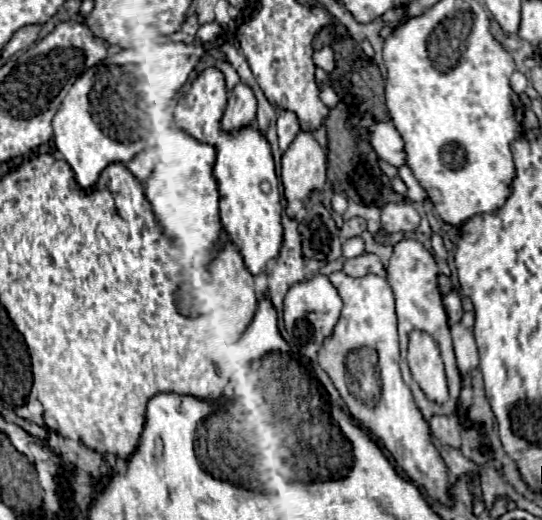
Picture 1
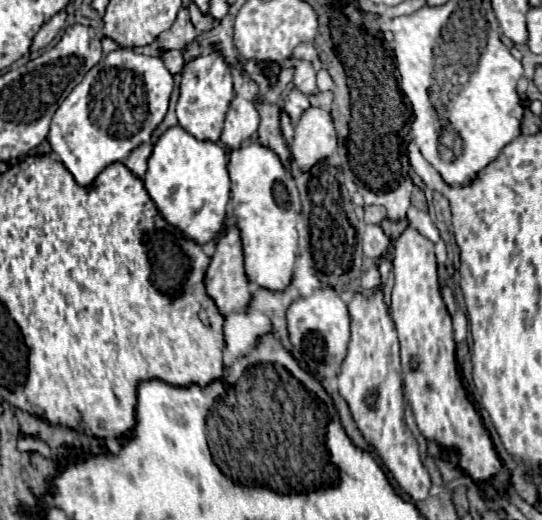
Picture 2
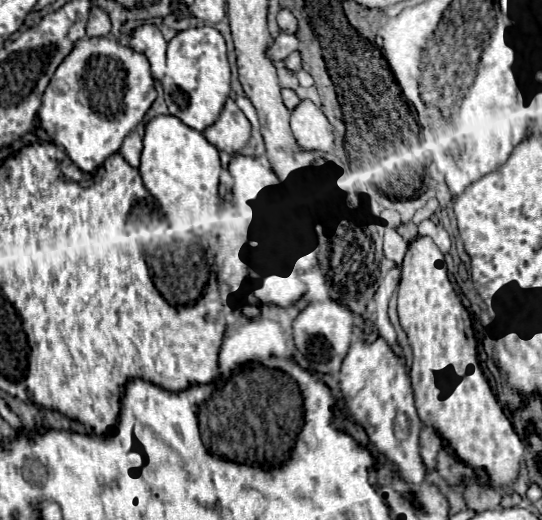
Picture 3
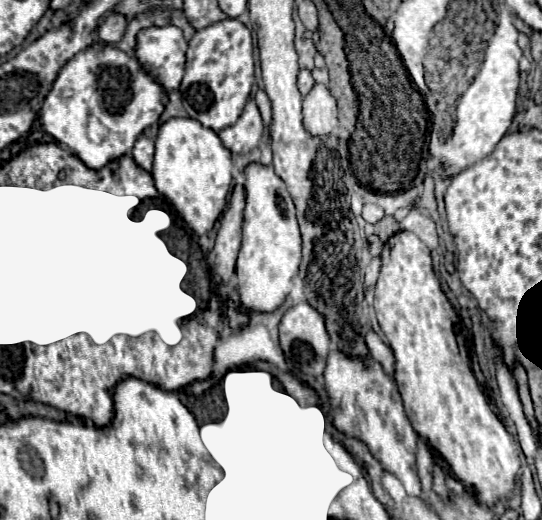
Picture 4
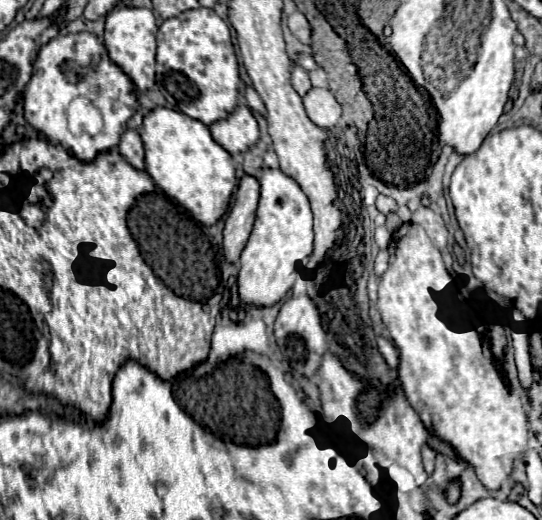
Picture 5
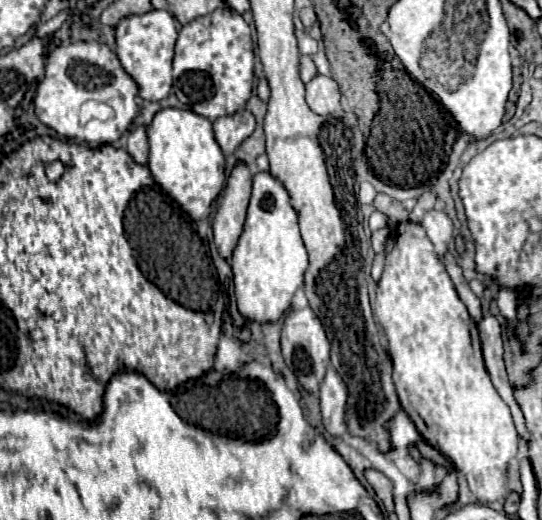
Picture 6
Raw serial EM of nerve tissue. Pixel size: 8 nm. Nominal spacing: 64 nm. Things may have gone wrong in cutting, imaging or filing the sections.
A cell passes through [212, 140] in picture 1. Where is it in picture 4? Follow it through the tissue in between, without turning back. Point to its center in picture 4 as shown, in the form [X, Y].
[221, 72]

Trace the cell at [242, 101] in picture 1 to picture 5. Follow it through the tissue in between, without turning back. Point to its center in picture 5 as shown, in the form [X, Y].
[232, 137]

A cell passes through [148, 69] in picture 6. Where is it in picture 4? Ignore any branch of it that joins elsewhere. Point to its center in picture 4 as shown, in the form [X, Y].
[162, 49]

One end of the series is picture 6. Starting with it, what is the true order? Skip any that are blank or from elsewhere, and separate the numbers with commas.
6, 5, 4, 3, 2, 1

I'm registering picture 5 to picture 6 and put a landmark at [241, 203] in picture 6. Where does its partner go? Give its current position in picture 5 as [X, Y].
[253, 204]

